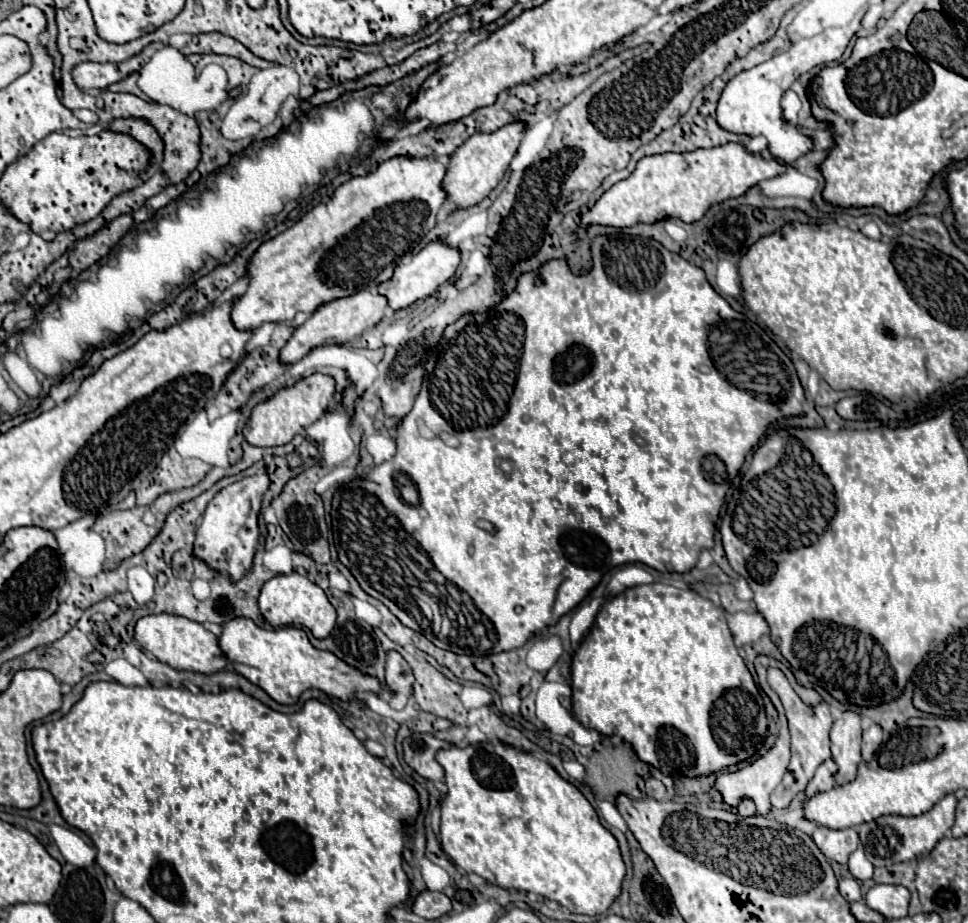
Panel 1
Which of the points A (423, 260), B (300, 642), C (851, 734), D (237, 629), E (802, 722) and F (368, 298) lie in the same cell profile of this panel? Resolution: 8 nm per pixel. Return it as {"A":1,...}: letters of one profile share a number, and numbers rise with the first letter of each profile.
{"A":1,"B":2,"C":3,"D":2,"E":4,"F":5}

